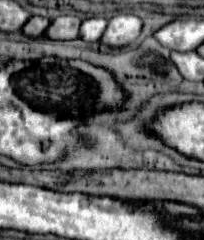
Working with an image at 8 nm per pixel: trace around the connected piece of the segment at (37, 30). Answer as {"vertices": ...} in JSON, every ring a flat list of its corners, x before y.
{"vertices":[[33,16,33,18,29,18,29,20,25,22,25,26,21,28,21,32,23,32,25,36,31,36,31,38,39,38,39,36,43,36,43,34,45,34,47,26,49,26,49,20,47,20,47,18,41,18,41,16]]}

